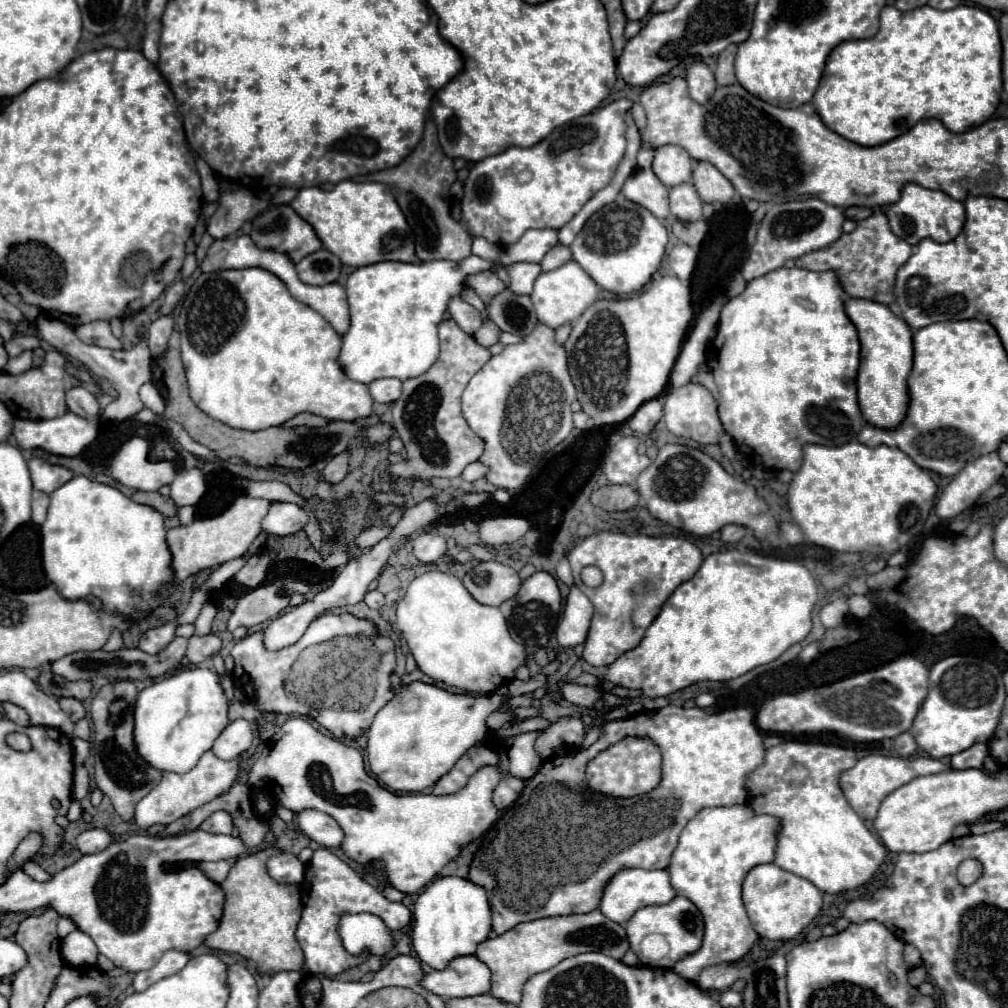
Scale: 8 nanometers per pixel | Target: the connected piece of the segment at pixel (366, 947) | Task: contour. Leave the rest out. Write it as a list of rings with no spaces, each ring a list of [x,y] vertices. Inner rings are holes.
[[[370,913],[342,915],[338,931],[343,948],[353,956],[363,952],[369,952],[371,956],[385,956],[395,946],[395,938],[383,921]]]

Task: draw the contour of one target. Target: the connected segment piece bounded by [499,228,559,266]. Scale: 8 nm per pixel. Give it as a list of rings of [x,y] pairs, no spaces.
[[[543,228],[543,230],[527,230],[517,244],[501,252],[499,264],[509,266],[513,262],[541,262],[543,256],[557,244],[559,230]]]

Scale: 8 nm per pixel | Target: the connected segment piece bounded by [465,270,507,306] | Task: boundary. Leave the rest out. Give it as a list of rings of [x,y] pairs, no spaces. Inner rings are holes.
[[[485,270],[485,272],[479,272],[479,274],[467,276],[465,284],[477,292],[477,296],[483,300],[485,306],[489,306],[489,302],[507,288],[507,286],[495,276],[495,272],[491,272],[491,270]]]

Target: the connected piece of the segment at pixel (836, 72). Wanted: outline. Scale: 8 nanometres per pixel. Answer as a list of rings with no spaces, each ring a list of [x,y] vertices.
[[[885,6],[881,12],[881,26],[879,32],[873,40],[849,40],[839,44],[831,56],[827,58],[827,66],[823,72],[823,80],[813,96],[813,106],[817,110],[817,114],[821,116],[821,120],[825,122],[827,128],[831,128],[833,132],[837,132],[839,136],[859,144],[859,146],[881,146],[889,140],[893,140],[895,136],[907,132],[913,128],[915,122],[923,120],[923,118],[937,118],[941,120],[951,132],[967,132],[971,128],[977,128],[979,124],[987,122],[991,118],[991,114],[995,112],[997,104],[999,104],[999,96],[1003,90],[1003,76],[1001,76],[1001,58],[1003,58],[1003,48],[1001,48],[1001,36],[999,36],[999,26],[993,20],[991,14],[987,14],[981,8],[973,8],[973,6],[957,6],[953,10],[935,10],[931,6],[921,6],[917,8],[911,16],[903,16],[897,8],[893,6]]]

